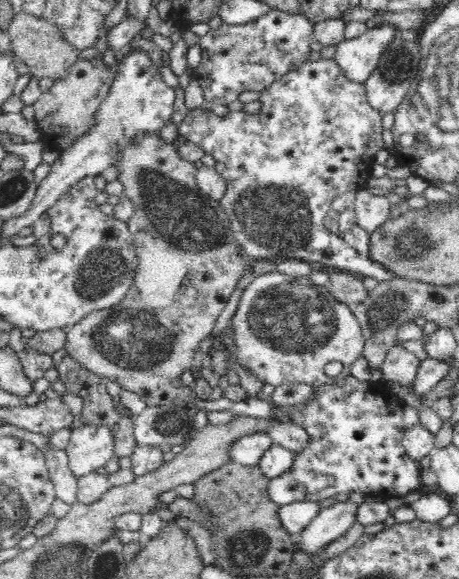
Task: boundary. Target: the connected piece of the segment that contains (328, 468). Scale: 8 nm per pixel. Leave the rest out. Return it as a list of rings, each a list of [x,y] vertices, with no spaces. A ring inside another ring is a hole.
[[[353,376],[339,382],[337,385],[324,385],[316,388],[316,394],[312,400],[295,404],[295,406],[278,406],[272,399],[260,400],[257,397],[247,397],[246,400],[231,402],[223,397],[219,400],[195,401],[195,406],[211,411],[230,410],[237,416],[250,416],[256,419],[280,420],[281,415],[288,416],[289,420],[302,426],[308,432],[309,445],[302,452],[294,454],[294,464],[283,474],[270,479],[268,493],[275,504],[279,506],[302,503],[321,502],[327,498],[345,498],[353,492],[371,495],[376,499],[387,500],[397,498],[417,490],[421,486],[421,467],[412,460],[402,444],[402,438],[406,430],[420,424],[418,410],[395,396],[384,382],[359,382]]]

